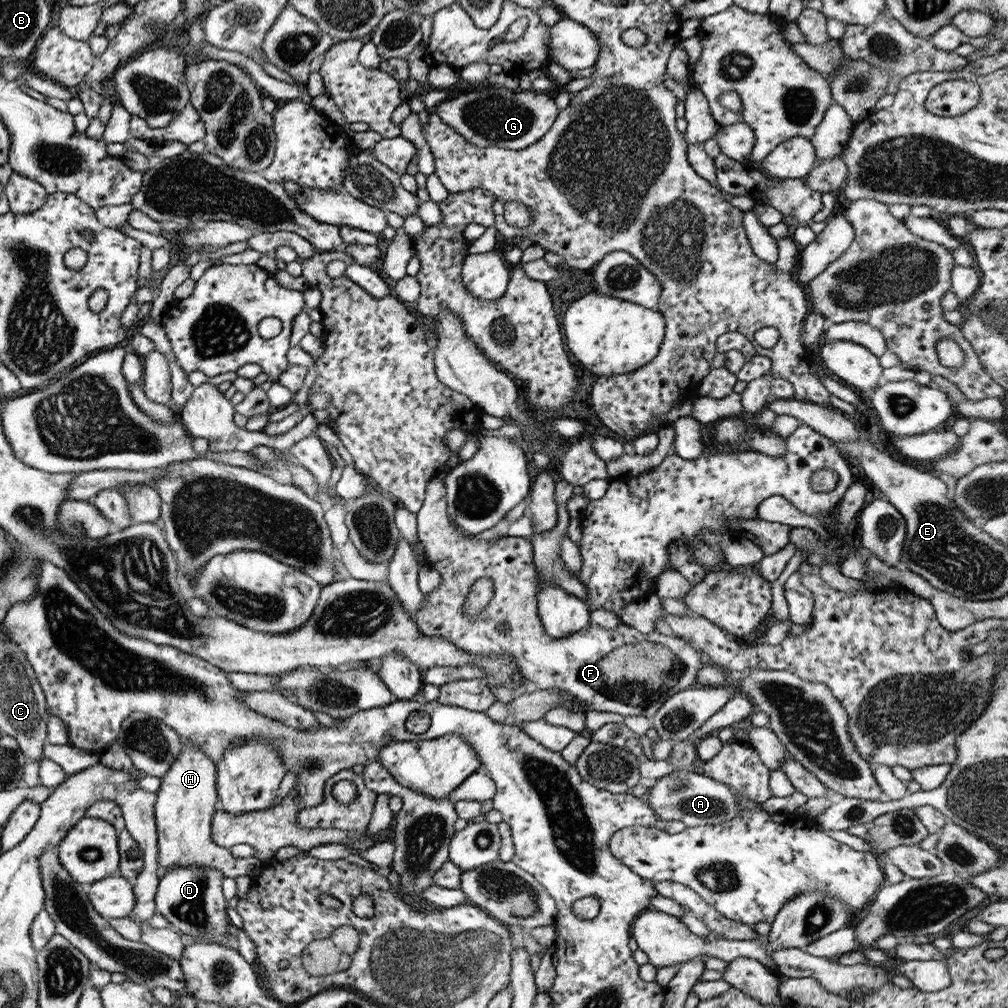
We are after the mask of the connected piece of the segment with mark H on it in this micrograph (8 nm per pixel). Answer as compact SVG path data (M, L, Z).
M180 738L181 752L169 770L163 774L156 790L153 806L157 838L157 864L159 868L181 868L181 866L207 866L219 870L223 877L235 878L251 874L261 866L256 856L233 858L227 848L213 844L210 835L210 821L218 807L215 790L215 765L207 754L197 750L189 740Z

